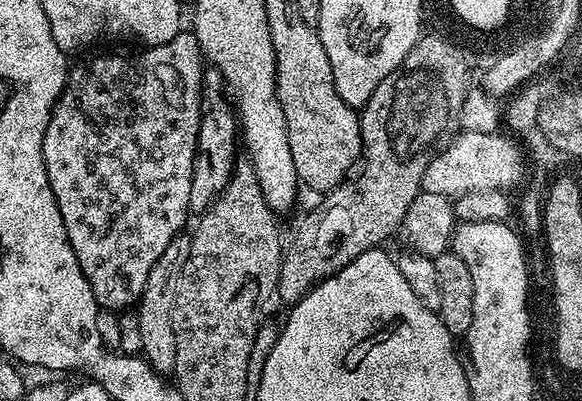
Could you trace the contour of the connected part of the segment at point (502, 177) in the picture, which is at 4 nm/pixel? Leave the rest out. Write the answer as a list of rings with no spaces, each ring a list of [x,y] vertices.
[[[467,130],[459,132],[455,138],[455,143],[444,154],[436,153],[430,159],[432,162],[426,163],[422,176],[423,190],[448,196],[458,196],[478,190],[510,191],[510,186],[515,186],[522,180],[523,160],[525,164],[524,151],[518,145],[515,147],[514,144],[516,145],[503,132],[493,134]]]

